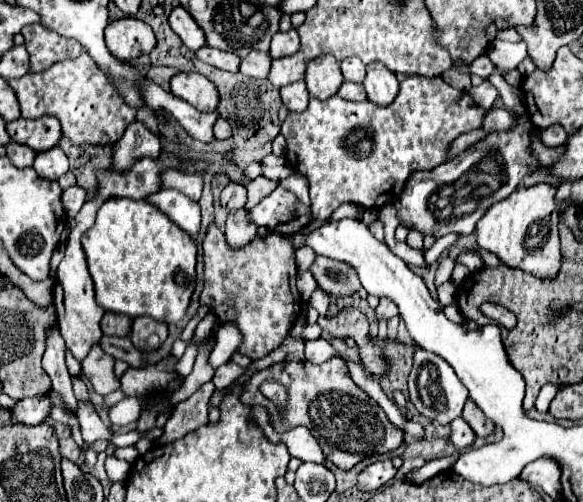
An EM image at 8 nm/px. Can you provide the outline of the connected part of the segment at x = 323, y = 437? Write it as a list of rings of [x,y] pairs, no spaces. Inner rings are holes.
[[[332,357],[322,365],[312,365],[306,359],[282,361],[262,371],[256,371],[246,383],[246,389],[240,399],[246,405],[264,405],[274,424],[282,417],[284,423],[280,425],[306,425],[318,439],[328,461],[332,461],[340,469],[350,469],[372,453],[390,453],[404,445],[404,431],[390,423],[382,407],[352,381],[348,365],[342,357]],[[264,381],[276,381],[286,387],[288,399],[284,415],[278,411],[274,401],[260,393],[260,385]]]

